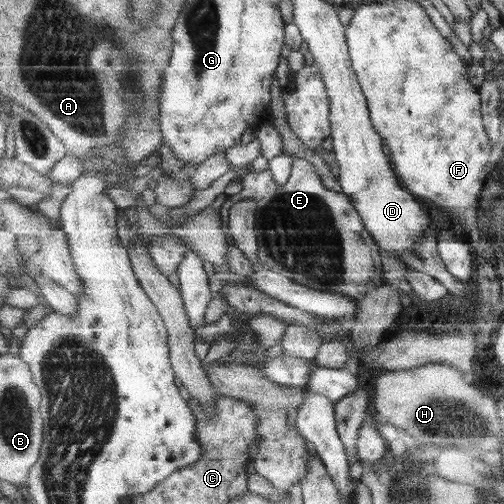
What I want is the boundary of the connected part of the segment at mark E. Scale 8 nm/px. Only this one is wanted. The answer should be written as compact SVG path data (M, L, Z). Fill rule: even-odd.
M295 157L292 175L283 186L273 178L273 173L268 168L265 171L251 170L241 180L241 184L241 191L227 196L220 208L220 215L226 223L230 220L230 210L233 205L247 199L257 202L257 215L260 223L258 257L266 267L309 288L325 292L340 292L358 300L366 295L373 286L384 285L381 248L366 229L362 215L355 209L354 202L348 194L342 190L334 191L325 186L322 176L317 174L317 170L311 162L305 158ZM369 272L373 272L371 280L377 280L377 282L373 282L373 286L357 284L357 278L365 278L365 276L369 276Z

